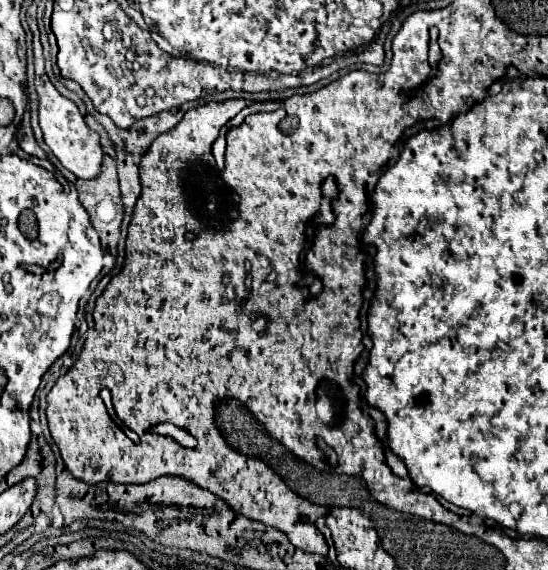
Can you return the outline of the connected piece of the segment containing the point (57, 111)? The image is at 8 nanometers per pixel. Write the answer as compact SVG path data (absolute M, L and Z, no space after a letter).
M31 22L31 32L33 32L33 50L35 50L35 88L39 94L39 124L43 130L43 138L51 152L57 156L57 160L71 170L77 178L95 178L101 168L103 152L99 146L99 136L97 132L89 130L83 116L79 114L75 102L69 98L61 96L61 92L51 84L51 80L45 74L43 66L43 54L41 54L41 42L39 42L39 32L37 24Z

